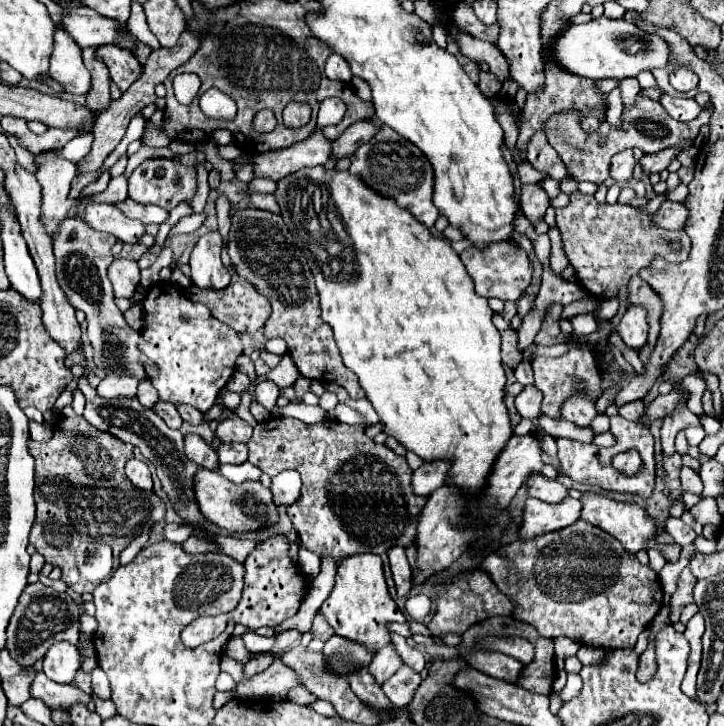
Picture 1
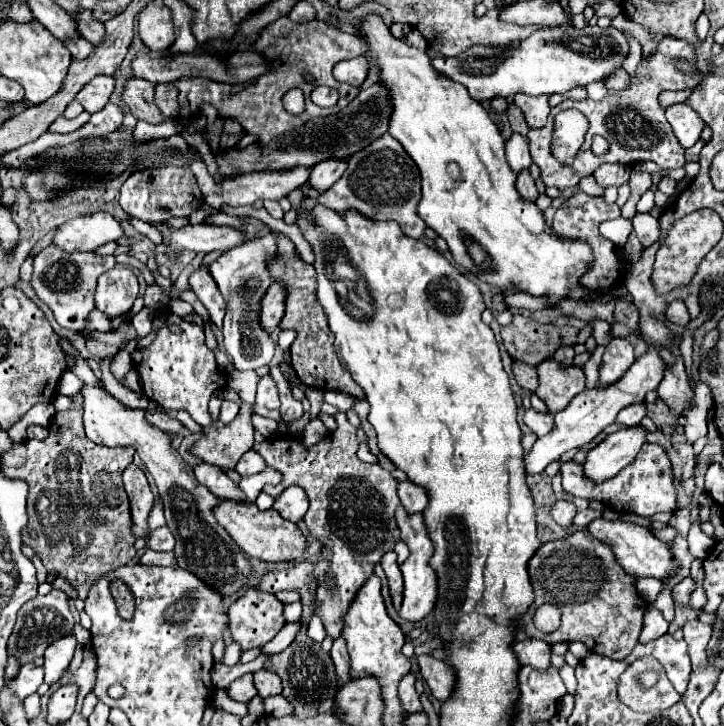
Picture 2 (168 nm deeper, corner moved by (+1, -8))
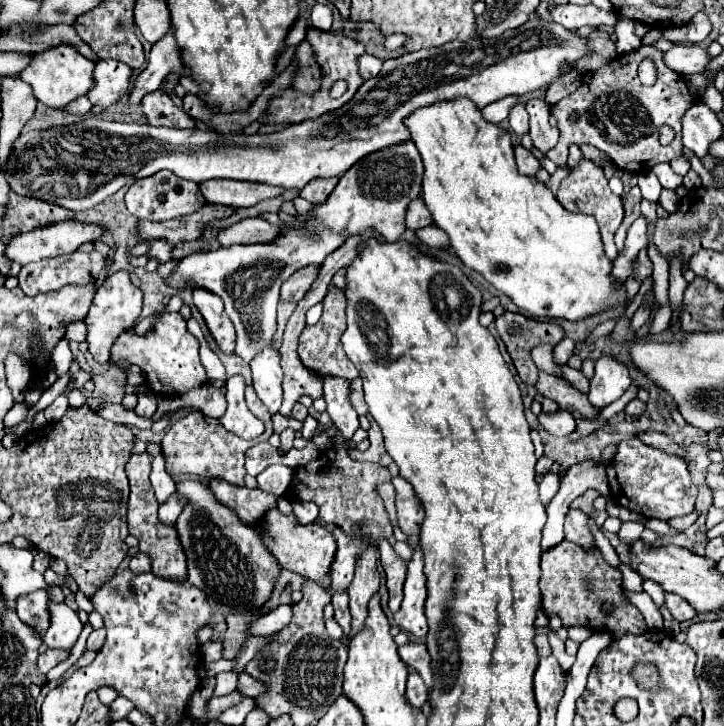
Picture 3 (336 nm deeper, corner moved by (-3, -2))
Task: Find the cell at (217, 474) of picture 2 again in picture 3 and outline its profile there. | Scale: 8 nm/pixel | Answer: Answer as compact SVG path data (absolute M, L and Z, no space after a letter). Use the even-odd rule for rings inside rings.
M211 480L211 492L219 502L225 502L241 522L257 528L265 516L265 510L277 506L279 497L260 489L237 488L221 480Z

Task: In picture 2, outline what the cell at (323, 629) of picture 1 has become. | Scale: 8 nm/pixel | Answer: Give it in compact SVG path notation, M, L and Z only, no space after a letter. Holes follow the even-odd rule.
M339 412L335 416L335 420L337 420L337 430L327 434L321 442L317 442L313 446L303 446L299 436L293 436L293 434L269 436L261 444L253 446L253 450L265 458L267 468L275 468L283 474L283 480L277 486L267 484L263 490L271 496L277 496L289 484L297 484L297 486L305 488L307 498L309 498L309 510L305 514L305 524L307 524L311 536L315 536L333 556L331 566L329 566L329 572L331 572L329 584L321 584L321 588L317 588L317 612L315 612L315 616L319 616L323 620L325 632L331 640L335 640L339 636L341 626L343 626L341 616L347 610L349 602L353 600L355 592L373 574L373 568L381 560L381 556L385 552L393 550L393 546L399 542L399 534L401 534L397 528L397 522L395 522L395 510L401 504L399 496L397 496L399 480L393 478L379 464L361 462L357 458L357 448L359 448L359 442L355 436L357 428L347 422L343 412Z

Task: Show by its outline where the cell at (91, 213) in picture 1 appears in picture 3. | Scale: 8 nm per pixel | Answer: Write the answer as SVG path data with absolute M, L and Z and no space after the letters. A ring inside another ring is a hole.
M69 220L69 222L61 222L61 224L53 224L53 226L45 226L45 228L37 228L31 230L27 234L17 234L13 236L7 246L5 246L5 256L11 262L17 262L21 266L29 264L29 262L39 262L45 258L55 258L61 254L71 254L75 252L83 242L95 242L105 234L105 230L97 224L89 224L89 222L79 222L79 220Z

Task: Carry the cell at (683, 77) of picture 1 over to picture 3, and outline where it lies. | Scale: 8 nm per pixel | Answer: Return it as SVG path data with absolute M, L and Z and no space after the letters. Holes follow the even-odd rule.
M641 46L639 50L617 56L607 66L585 74L581 86L571 96L553 104L551 114L557 118L561 136L557 146L547 152L547 158L557 166L563 166L567 164L567 148L571 144L593 144L621 170L637 174L649 172L659 162L671 162L673 158L683 156L681 118L693 104L697 104L697 98L689 92L683 76L663 64L663 52L651 46ZM643 58L651 58L657 68L657 82L653 86L643 86L637 80L637 68ZM573 112L577 112L577 118L573 118ZM663 124L669 124L677 132L669 146L661 146L657 140Z

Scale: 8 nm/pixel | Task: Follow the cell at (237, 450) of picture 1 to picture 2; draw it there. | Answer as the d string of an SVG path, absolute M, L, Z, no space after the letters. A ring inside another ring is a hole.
M255 450L245 452L245 454L241 456L241 460L237 462L237 466L235 466L235 470L237 470L241 476L257 474L257 472L261 472L263 468L265 468L265 462L263 462L263 458L261 458Z

